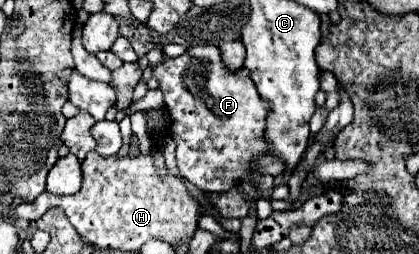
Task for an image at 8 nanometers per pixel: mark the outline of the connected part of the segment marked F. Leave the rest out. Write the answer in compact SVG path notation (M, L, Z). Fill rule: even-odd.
M155 46L145 56L153 66L153 78L159 82L159 88L165 94L165 106L173 120L173 138L177 146L177 166L181 176L205 192L227 192L241 180L245 166L255 156L267 154L267 144L263 140L267 104L255 92L255 84L249 76L251 72L247 72L245 66L239 70L227 68L217 46L193 46L177 58L165 56L163 50Z

